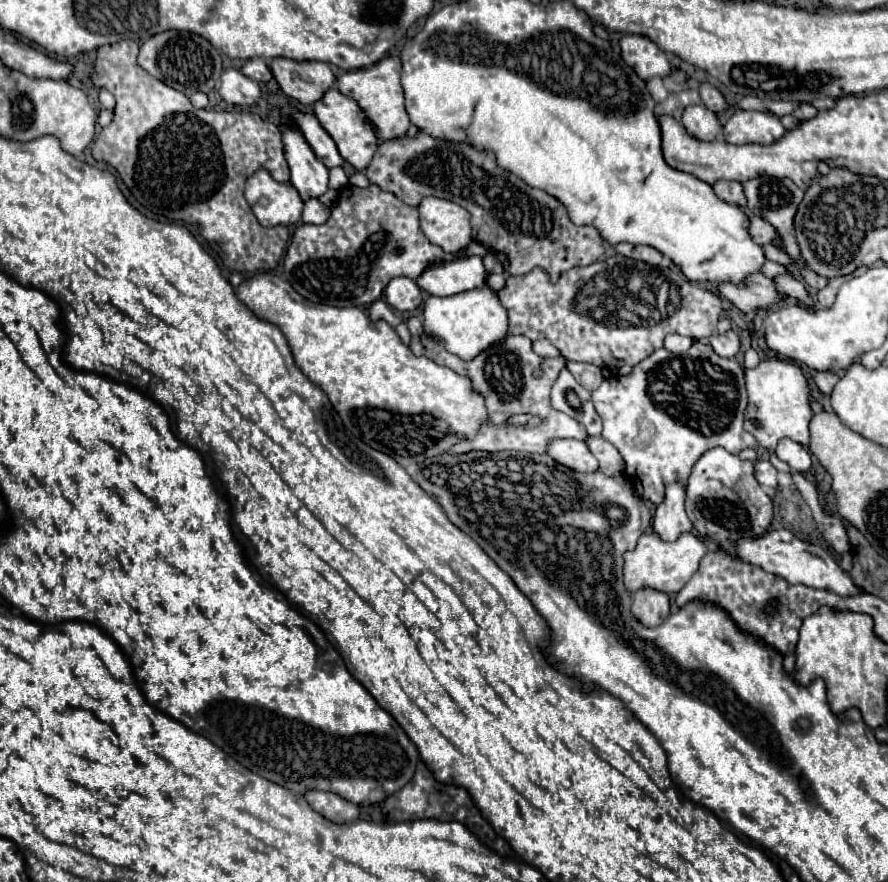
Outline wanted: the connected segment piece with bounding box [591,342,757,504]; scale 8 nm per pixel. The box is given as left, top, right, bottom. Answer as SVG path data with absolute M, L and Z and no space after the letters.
M695 342L685 354L675 356L665 348L655 350L647 360L639 362L627 376L611 376L591 392L597 414L603 420L603 438L609 440L625 460L625 474L631 480L635 492L653 504L661 504L665 498L665 486L669 482L683 482L691 474L693 464L703 452L721 446L731 454L739 454L743 448L755 448L757 440L743 428L743 412L747 406L743 368L735 358L717 356L709 344Z

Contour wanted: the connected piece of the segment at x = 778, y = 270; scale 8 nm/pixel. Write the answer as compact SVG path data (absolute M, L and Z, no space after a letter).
M765 260L765 264L761 266L759 272L763 272L767 278L773 278L773 276L777 276L777 274L787 274L787 270L785 270L781 264L771 262L771 260Z

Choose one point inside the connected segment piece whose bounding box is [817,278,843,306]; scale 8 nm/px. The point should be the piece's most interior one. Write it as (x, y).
(826, 296)

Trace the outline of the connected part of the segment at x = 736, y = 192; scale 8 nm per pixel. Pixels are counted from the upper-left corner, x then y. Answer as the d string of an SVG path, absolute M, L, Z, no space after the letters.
M719 180L715 186L713 186L715 194L719 200L727 202L727 204L733 204L733 206L741 206L745 208L747 206L747 198L743 196L743 186L739 182L727 182L727 180Z

